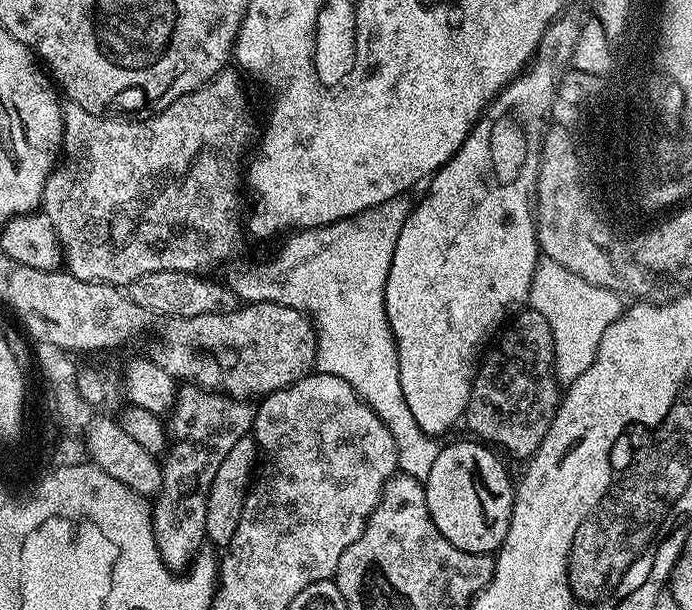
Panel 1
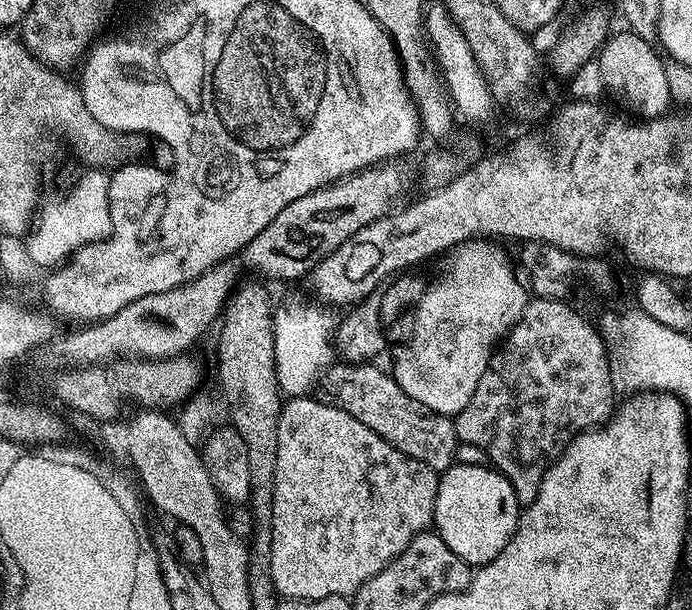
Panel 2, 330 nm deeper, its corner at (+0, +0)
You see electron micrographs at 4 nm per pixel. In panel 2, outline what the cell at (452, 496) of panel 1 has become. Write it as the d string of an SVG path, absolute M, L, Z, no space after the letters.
M456 462L439 473L432 515L434 531L462 562L479 566L498 558L518 526L521 511L514 486L491 466Z

